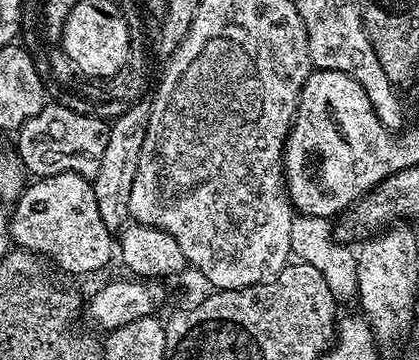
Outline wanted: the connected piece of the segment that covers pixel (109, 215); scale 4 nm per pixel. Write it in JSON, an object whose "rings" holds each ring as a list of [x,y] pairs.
{"rings":[[[132,102],[123,114],[111,121],[102,166],[98,166],[98,174],[91,177],[94,198],[98,198],[98,214],[102,214],[106,230],[113,234],[119,233],[130,220],[130,194],[134,190],[134,174],[138,174],[138,158],[142,158],[142,142],[146,142],[151,109],[151,103]]]}

